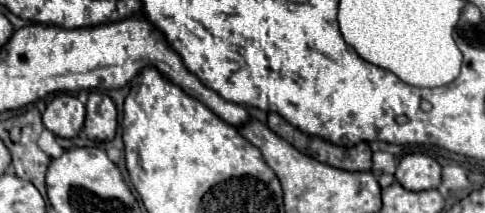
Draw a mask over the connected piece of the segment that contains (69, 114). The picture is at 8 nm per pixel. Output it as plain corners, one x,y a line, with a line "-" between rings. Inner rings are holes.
55,95
43,113
43,125
59,137
77,137
83,129
85,105
73,95

